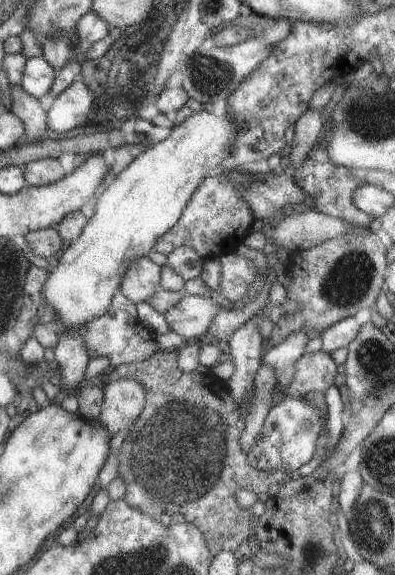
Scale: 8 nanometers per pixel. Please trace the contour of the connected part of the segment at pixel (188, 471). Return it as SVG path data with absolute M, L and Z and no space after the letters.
M158 351L144 362L123 364L113 369L111 382L115 377L133 378L144 382L148 389L148 405L142 416L133 425L133 429L121 450L120 475L128 481L126 500L129 504L153 517L170 524L170 515L181 513L187 522L193 522L201 531L214 556L217 552L234 552L243 541L253 546L253 517L251 509L237 505L234 493L237 488L248 489L256 494L265 493L273 483L287 483L291 480L288 473L272 473L251 467L246 453L240 444L246 417L252 408L253 401L238 404L228 392L227 382L215 379L209 370L195 369L184 372L178 367L178 352Z

